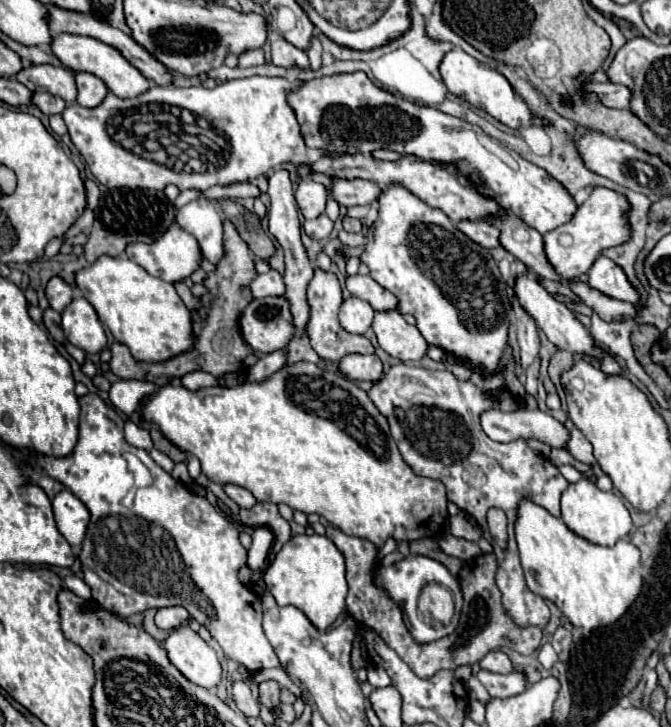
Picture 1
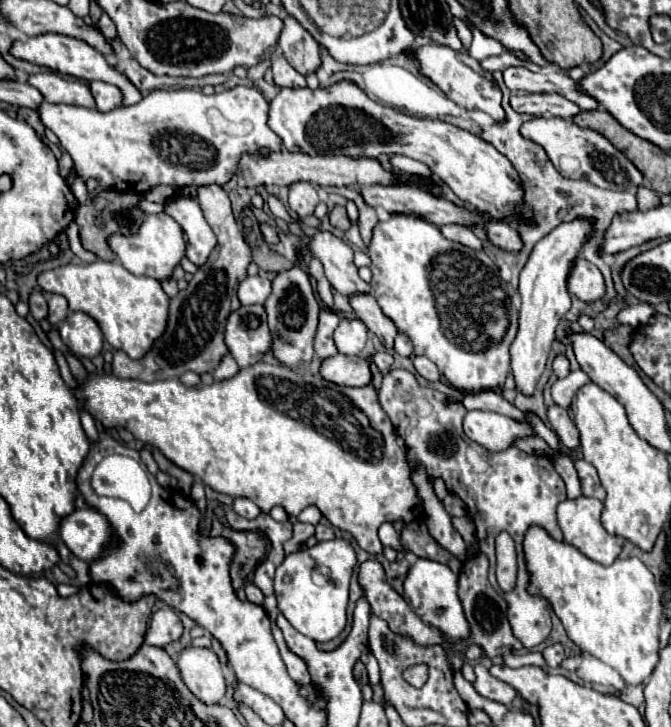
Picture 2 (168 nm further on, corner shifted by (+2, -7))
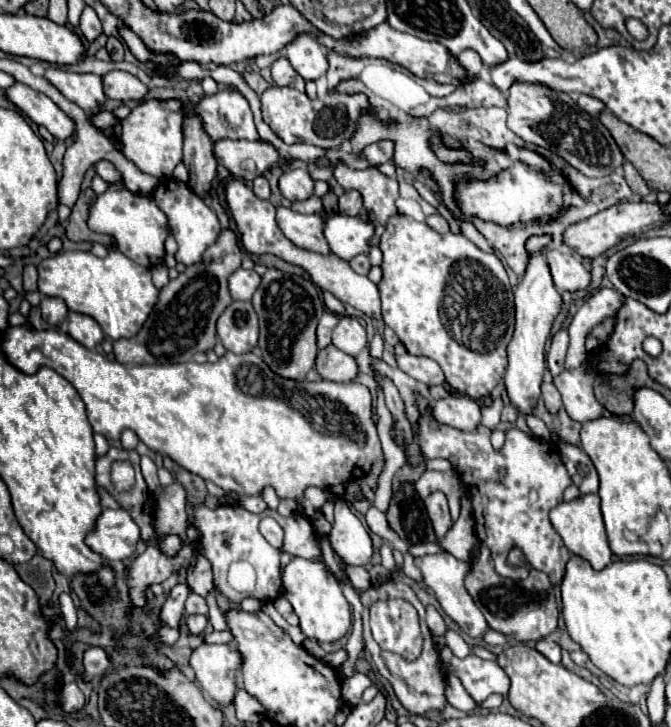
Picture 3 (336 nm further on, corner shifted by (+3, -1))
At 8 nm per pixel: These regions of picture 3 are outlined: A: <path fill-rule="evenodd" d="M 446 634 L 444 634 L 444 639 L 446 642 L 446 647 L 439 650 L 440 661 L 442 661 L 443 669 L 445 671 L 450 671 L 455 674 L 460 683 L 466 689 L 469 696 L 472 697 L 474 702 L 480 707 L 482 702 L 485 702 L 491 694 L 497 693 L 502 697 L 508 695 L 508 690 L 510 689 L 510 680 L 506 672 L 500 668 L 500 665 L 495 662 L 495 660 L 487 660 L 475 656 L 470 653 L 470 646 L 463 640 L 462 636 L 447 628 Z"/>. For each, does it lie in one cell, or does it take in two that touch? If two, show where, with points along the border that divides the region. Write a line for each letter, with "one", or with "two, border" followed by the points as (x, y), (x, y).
A: two, border (447, 645), (457, 657), (464, 657), (470, 653)

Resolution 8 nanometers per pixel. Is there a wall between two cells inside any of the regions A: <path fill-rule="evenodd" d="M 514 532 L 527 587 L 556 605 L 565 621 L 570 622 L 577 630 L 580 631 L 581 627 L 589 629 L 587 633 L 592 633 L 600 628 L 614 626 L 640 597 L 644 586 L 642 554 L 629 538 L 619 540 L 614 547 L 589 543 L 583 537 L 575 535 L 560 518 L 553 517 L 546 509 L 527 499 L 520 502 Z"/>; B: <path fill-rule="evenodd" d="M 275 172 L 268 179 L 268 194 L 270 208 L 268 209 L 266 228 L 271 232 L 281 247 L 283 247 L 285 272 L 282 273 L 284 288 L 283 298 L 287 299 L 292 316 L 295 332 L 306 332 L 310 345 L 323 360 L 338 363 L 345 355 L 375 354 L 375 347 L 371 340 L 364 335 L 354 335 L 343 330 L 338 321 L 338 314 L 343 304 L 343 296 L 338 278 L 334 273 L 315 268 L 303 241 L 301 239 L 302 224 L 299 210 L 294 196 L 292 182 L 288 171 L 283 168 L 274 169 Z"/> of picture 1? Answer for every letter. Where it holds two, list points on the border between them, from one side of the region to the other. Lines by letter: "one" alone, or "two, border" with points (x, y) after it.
A: one
B: two, border (316, 268), (306, 288), (306, 298), (309, 304), (306, 331)

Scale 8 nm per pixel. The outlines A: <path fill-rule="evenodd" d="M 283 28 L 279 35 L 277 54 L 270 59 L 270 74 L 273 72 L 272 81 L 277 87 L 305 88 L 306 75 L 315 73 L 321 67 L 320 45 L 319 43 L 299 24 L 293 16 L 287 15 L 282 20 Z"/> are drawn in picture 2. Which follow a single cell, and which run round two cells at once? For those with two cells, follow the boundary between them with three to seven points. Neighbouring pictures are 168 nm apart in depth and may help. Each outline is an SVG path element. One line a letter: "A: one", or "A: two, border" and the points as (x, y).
A: two, border (279, 52), (298, 71), (305, 75)

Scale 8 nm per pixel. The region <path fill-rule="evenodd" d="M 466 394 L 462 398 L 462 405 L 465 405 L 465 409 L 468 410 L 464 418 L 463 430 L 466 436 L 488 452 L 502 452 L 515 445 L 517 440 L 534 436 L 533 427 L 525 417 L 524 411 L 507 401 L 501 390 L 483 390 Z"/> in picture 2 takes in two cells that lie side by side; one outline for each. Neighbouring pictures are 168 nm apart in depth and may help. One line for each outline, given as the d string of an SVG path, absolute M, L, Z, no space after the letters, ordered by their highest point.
M483 390L482 392L466 394L467 395L462 398L462 405L465 405L465 409L468 411L491 411L518 421L528 421L524 411L519 410L514 404L507 401L503 397L501 390Z
M467 411L463 430L473 442L488 452L502 452L515 445L517 440L534 436L530 421L518 421L497 412Z

